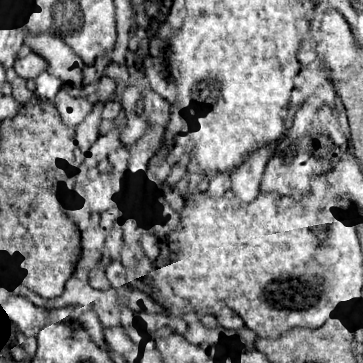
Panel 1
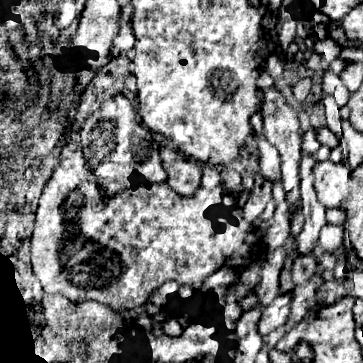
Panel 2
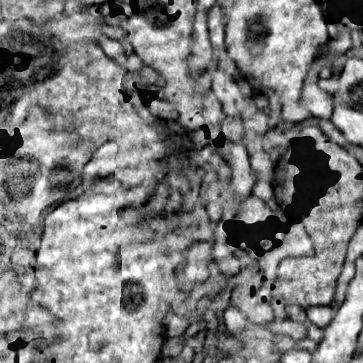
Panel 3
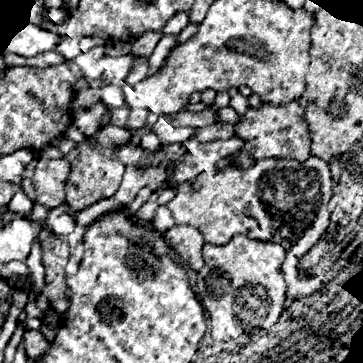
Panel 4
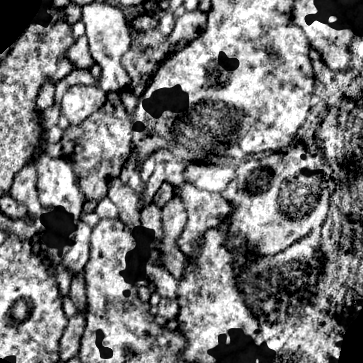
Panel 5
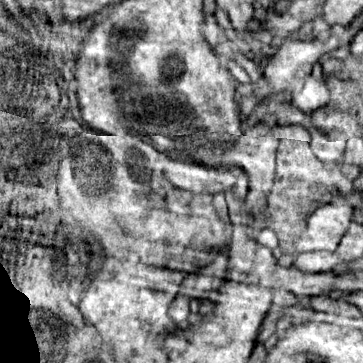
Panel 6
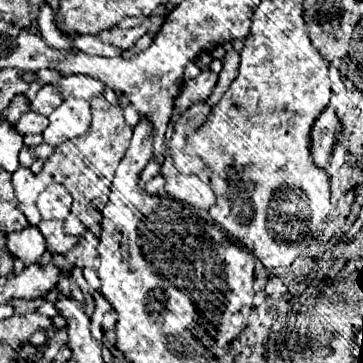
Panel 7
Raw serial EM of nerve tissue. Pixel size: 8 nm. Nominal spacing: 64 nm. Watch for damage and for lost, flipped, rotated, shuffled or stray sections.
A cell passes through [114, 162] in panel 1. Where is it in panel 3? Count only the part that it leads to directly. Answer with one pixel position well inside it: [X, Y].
[231, 265]

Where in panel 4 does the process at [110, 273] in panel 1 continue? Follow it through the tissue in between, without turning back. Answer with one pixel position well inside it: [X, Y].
[137, 117]

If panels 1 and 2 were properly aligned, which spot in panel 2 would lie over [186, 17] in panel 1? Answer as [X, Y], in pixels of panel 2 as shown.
[243, 7]

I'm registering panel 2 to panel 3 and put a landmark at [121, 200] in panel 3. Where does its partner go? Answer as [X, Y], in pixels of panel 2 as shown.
[199, 179]

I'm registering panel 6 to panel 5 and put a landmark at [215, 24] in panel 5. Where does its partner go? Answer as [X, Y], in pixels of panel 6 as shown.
[190, 26]

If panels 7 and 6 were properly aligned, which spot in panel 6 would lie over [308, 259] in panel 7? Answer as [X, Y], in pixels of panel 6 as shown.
[67, 135]

